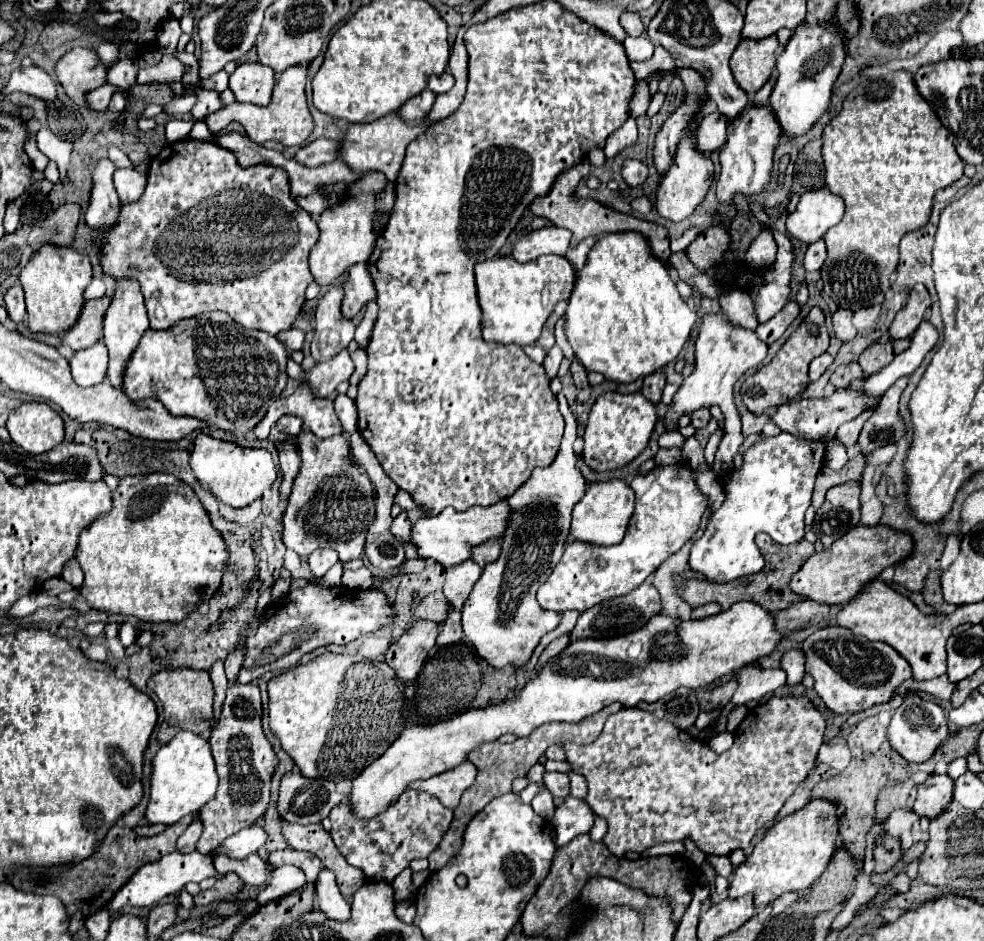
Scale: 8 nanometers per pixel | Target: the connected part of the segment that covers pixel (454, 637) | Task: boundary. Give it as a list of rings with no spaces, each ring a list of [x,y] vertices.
[[[451,610],[447,620],[441,624],[441,634],[437,636],[437,648],[451,646],[463,640],[463,626],[461,626],[461,614],[457,610]]]

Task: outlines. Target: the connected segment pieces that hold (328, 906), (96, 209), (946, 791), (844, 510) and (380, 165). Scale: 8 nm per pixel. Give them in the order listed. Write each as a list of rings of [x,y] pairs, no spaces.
[[[323,870],[321,876],[317,878],[315,884],[317,890],[317,902],[321,912],[335,922],[347,922],[351,918],[351,906],[347,904],[347,900],[341,896],[337,882],[333,878],[333,872]]]
[[[103,158],[97,162],[93,170],[93,188],[89,206],[85,212],[85,224],[91,230],[109,228],[117,220],[117,208],[119,208],[119,196],[113,186],[113,174],[115,164],[109,158]]]
[[[931,774],[917,786],[913,812],[925,818],[937,818],[953,800],[953,780],[947,774]]]
[[[841,484],[827,492],[813,522],[813,532],[825,548],[859,524],[859,492],[859,484]]]
[[[395,114],[383,116],[373,124],[351,124],[347,136],[341,140],[339,156],[353,168],[355,172],[381,172],[389,182],[395,182],[403,164],[405,148],[411,140],[419,138],[427,130],[425,122],[405,122]]]

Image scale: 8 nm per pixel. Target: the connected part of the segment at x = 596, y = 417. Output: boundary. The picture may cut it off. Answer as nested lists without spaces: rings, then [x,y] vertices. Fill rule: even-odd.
[[[617,392],[601,394],[591,408],[589,422],[583,434],[585,464],[595,472],[607,472],[607,470],[617,470],[627,466],[647,448],[655,422],[657,422],[655,406],[649,404],[649,400],[645,400],[639,392],[627,396]]]

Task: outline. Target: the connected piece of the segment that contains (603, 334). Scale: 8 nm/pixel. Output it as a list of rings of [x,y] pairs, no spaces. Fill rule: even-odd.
[[[621,232],[621,236],[601,236],[597,240],[585,268],[577,272],[565,316],[565,334],[585,370],[599,372],[617,384],[635,382],[639,376],[649,376],[673,362],[689,340],[689,332],[697,320],[697,314],[691,312],[679,296],[669,278],[669,270],[649,252],[649,244],[645,244],[645,238],[637,236],[637,232]]]

